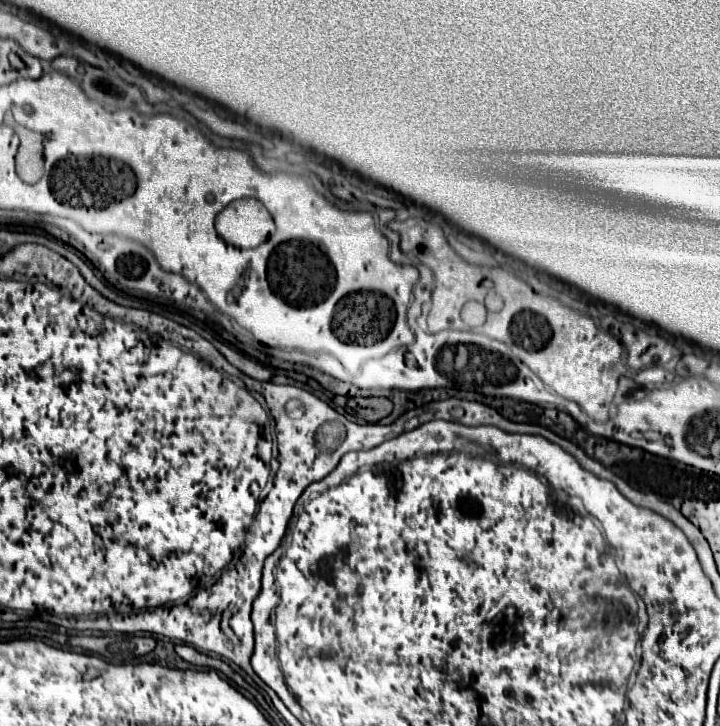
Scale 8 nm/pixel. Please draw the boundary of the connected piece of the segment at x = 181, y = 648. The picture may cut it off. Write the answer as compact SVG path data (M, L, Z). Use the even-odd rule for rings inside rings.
M177 644L177 646L175 646L175 652L177 652L185 662L189 662L189 664L193 664L193 666L213 668L213 670L219 670L219 672L229 670L221 660L215 660L215 658L203 654L203 652L197 652L197 650L193 650L191 646L187 646L187 644Z

